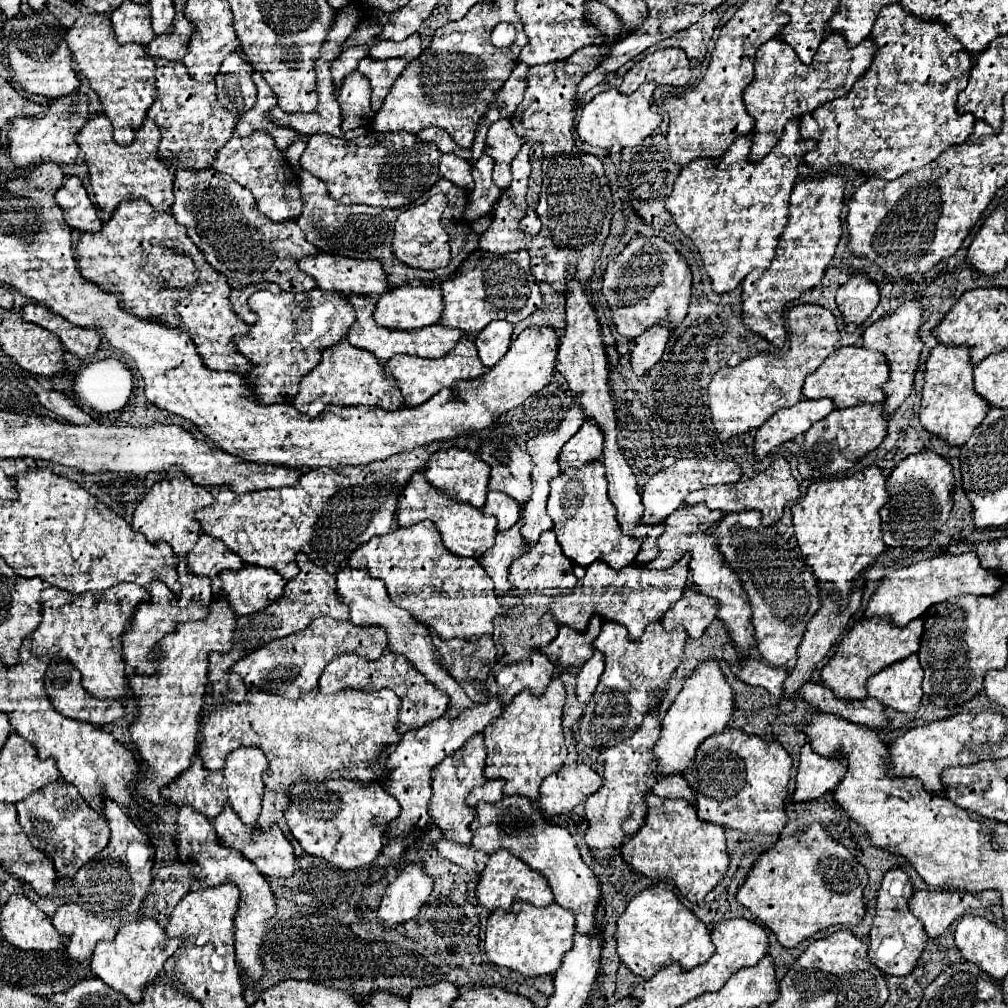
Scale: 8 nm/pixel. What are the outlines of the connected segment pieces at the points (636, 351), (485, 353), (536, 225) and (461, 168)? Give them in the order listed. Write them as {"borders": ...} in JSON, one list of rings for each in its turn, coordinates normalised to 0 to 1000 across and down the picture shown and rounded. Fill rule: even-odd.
{"borders":[[[[645,324],[645,328],[639,328],[637,332],[633,332],[633,336],[629,336],[629,344],[625,348],[625,362],[631,372],[639,372],[655,358],[663,334],[665,326]]],[[[486,320],[486,324],[480,324],[476,332],[472,334],[472,344],[476,358],[486,366],[490,364],[500,350],[504,348],[508,338],[508,320]]],[[[522,209],[522,213],[518,215],[514,227],[518,231],[524,231],[524,233],[534,233],[534,229],[536,229],[536,217],[534,217],[534,213],[530,209],[528,211]]],[[[450,152],[437,154],[437,174],[440,178],[448,180],[452,186],[458,186],[458,188],[464,188],[464,189],[470,188],[470,180],[468,180],[468,174],[466,174],[466,162],[452,156]]]]}

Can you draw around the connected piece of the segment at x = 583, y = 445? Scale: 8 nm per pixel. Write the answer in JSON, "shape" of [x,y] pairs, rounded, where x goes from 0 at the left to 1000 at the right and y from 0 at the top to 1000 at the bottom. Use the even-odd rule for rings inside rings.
{"shape":[[[579,418],[579,422],[573,426],[571,432],[558,443],[554,451],[556,469],[560,469],[565,463],[579,463],[591,455],[597,453],[599,445],[599,432],[593,428],[591,420]]]}

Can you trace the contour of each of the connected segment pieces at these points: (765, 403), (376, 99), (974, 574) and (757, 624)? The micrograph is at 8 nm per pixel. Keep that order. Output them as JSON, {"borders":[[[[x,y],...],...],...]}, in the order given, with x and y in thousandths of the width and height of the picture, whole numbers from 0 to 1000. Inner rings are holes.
{"borders":[[[[790,303],[782,309],[782,340],[778,346],[738,356],[730,364],[716,364],[702,382],[702,404],[714,438],[756,424],[772,406],[790,402],[796,396],[796,382],[802,370],[829,346],[833,336],[829,314],[812,303]]],[[[361,57],[355,63],[355,70],[359,70],[369,84],[369,110],[377,110],[383,94],[387,92],[391,80],[399,74],[403,68],[403,59],[385,59],[385,61],[373,61],[367,57]]],[[[952,549],[952,551],[931,551],[925,555],[917,555],[909,561],[891,564],[883,574],[875,574],[873,582],[865,590],[857,612],[877,612],[881,610],[883,616],[891,622],[899,622],[905,614],[917,610],[925,600],[937,598],[948,590],[986,590],[996,580],[990,566],[980,566],[972,561],[968,549]]],[[[752,507],[720,511],[702,531],[712,533],[718,557],[734,564],[734,576],[746,598],[746,620],[750,626],[754,650],[768,662],[786,664],[790,660],[790,644],[798,632],[802,616],[813,604],[812,576],[796,559],[792,545],[772,531],[770,525],[758,523]]]]}

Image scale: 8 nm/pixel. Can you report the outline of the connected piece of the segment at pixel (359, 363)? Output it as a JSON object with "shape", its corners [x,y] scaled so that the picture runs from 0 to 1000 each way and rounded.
{"shape":[[[337,336],[331,344],[319,348],[319,358],[300,374],[296,392],[292,394],[292,404],[298,410],[315,414],[323,402],[369,402],[381,408],[393,408],[399,404],[399,390],[395,388],[391,376],[379,370],[379,360],[365,348],[351,346],[343,336]]]}

